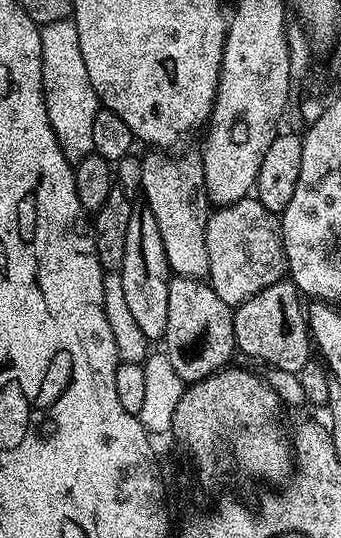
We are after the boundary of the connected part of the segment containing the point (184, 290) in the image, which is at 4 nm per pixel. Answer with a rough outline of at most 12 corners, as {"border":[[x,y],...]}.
{"border":[[173,275],[163,352],[184,384],[230,366],[234,308]]}

